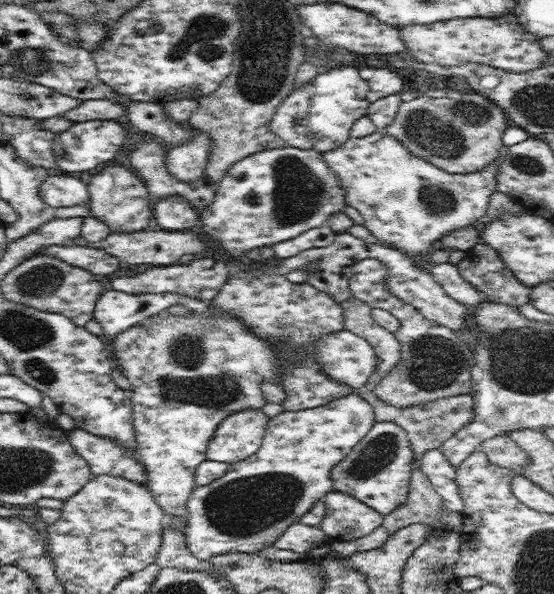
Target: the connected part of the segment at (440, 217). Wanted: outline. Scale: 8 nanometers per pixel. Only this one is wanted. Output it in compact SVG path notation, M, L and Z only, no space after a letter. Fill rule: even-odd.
M376 130L363 137L350 137L343 145L322 153L324 162L337 175L344 187L346 205L355 207L365 220L365 226L370 233L381 241L395 243L411 259L425 253L432 246L439 246L439 239L456 229L479 223L486 214L490 204L491 194L496 190L497 172L504 153L499 154L494 162L471 174L453 174L434 166L425 159L413 155L399 140L385 130Z

